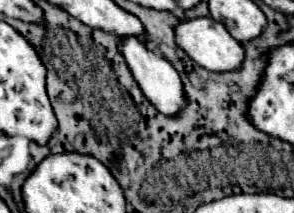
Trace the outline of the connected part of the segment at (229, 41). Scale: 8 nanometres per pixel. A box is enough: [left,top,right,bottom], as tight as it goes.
[175,18,245,72]

